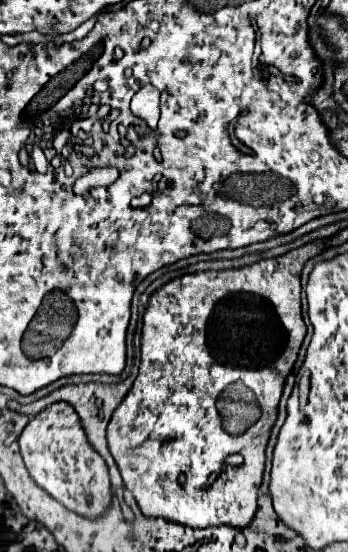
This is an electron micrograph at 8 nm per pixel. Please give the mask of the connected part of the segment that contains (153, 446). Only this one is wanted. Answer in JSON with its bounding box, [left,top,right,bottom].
[108,239,330,529]

